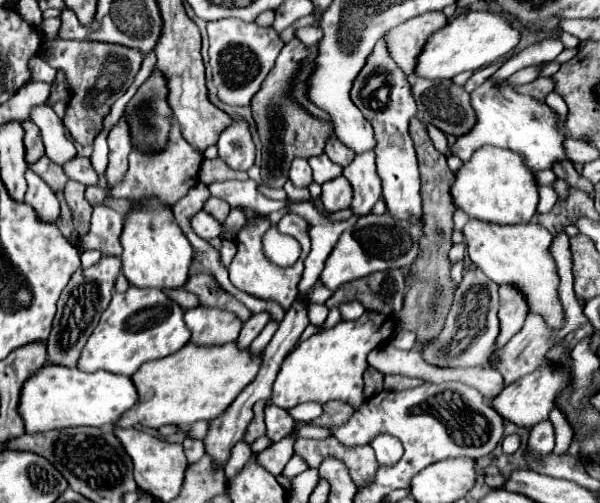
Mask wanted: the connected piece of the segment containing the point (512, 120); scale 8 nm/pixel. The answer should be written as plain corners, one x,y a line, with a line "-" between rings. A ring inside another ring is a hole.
488,78
482,86
478,86
470,96
472,106
478,114
478,124
470,130
470,134
458,138
452,146
452,154
458,156
462,162
468,162
472,154
482,146
496,146
524,154
528,166
534,172
548,170
556,162
568,160
564,152
566,136
560,130
560,118
546,102
538,102
532,96
516,92
506,80
492,80
492,78

